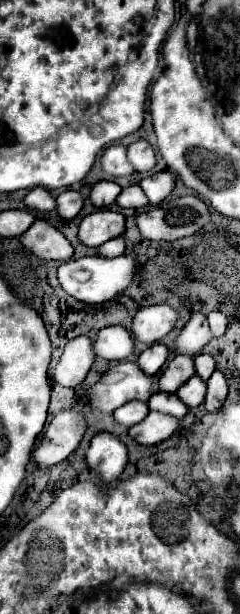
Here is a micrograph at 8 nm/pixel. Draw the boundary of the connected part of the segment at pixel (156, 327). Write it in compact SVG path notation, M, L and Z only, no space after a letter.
M168 304L144 306L134 316L132 336L148 346L156 344L174 328L176 320L178 320L178 312Z

